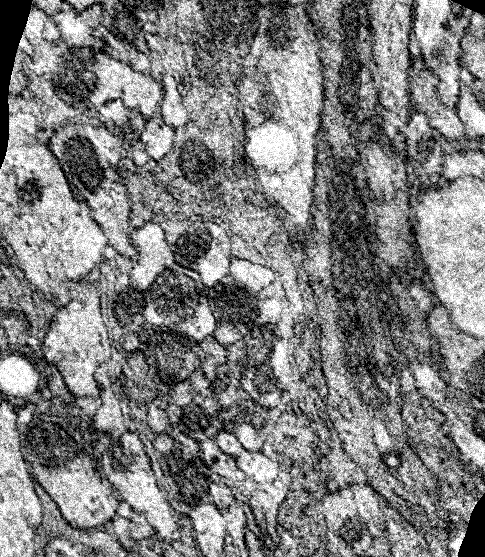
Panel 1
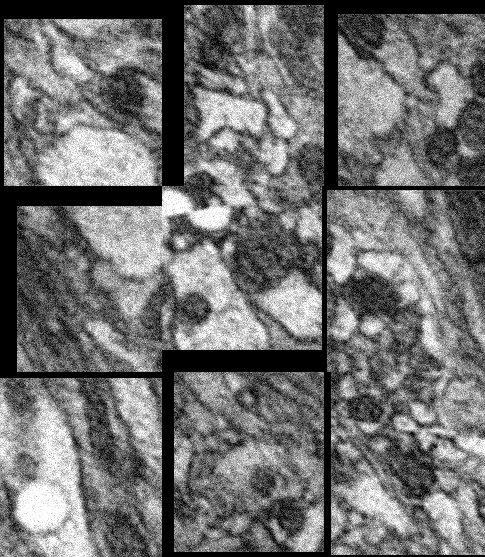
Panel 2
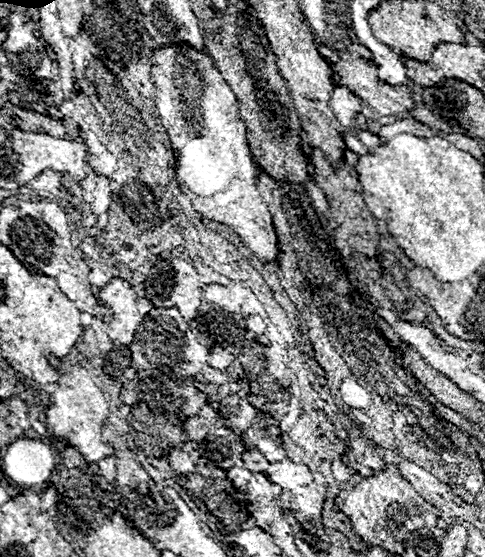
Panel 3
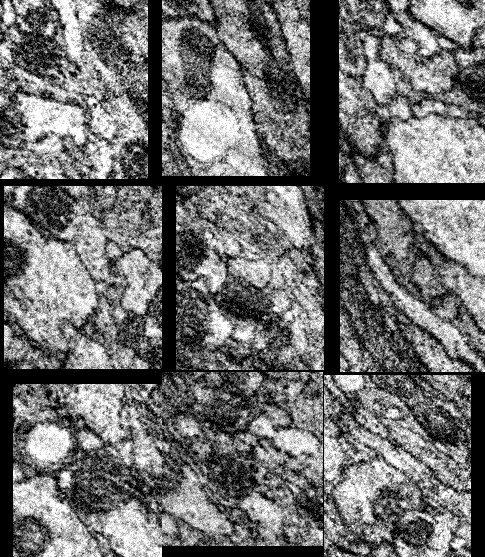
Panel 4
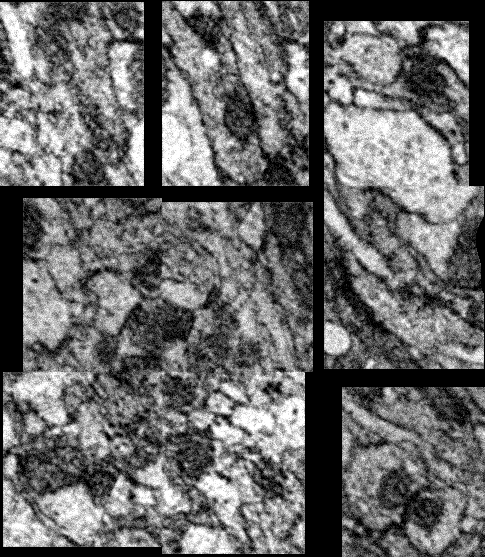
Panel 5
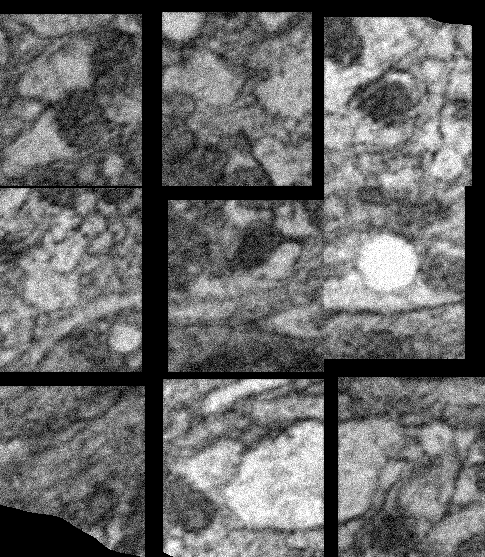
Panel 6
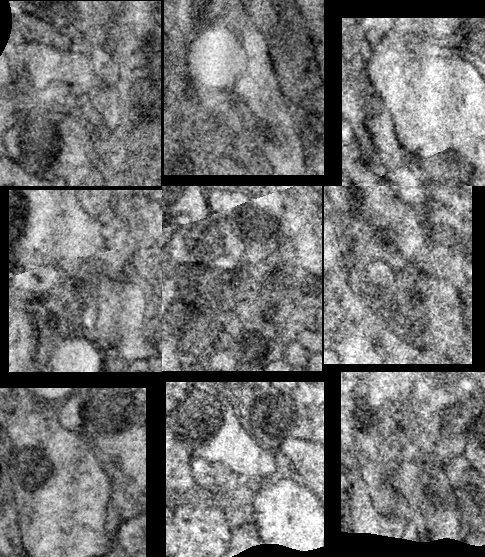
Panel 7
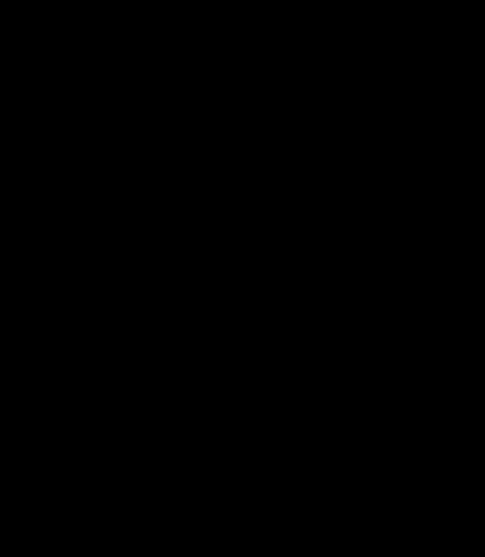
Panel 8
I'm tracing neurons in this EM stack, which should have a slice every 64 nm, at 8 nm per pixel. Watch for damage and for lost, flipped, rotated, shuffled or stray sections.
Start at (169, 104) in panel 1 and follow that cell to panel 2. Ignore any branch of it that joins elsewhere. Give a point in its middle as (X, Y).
(281, 123)

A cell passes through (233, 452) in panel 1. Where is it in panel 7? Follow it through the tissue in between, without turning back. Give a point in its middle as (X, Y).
(297, 354)

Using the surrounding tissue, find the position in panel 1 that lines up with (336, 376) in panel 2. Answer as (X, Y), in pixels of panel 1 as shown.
(175, 379)

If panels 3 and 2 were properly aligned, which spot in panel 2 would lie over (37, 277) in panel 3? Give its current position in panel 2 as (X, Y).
(366, 58)

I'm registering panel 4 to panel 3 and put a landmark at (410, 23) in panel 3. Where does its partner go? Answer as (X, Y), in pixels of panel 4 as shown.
(445, 3)

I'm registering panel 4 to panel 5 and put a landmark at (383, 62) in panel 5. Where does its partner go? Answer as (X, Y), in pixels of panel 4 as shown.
(445, 70)

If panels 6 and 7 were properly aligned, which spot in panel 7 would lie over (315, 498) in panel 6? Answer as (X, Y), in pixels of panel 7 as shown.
(467, 101)

